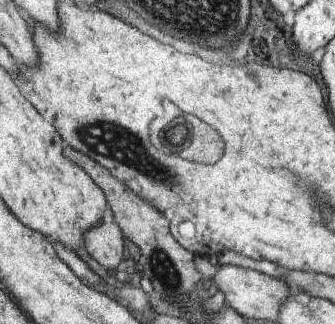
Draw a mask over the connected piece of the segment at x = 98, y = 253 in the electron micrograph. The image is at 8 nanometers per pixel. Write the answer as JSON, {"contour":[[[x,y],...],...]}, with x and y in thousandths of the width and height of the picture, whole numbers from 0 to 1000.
{"contour":[[[322,651],[248,728],[248,759],[287,809],[296,809],[325,840],[355,830],[355,809],[379,765],[370,753],[373,719],[340,679],[337,657]]]}

